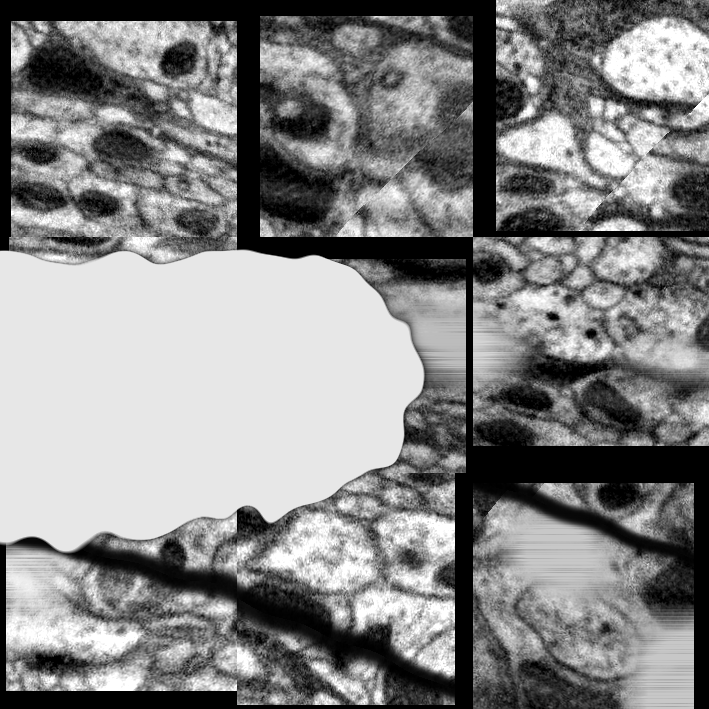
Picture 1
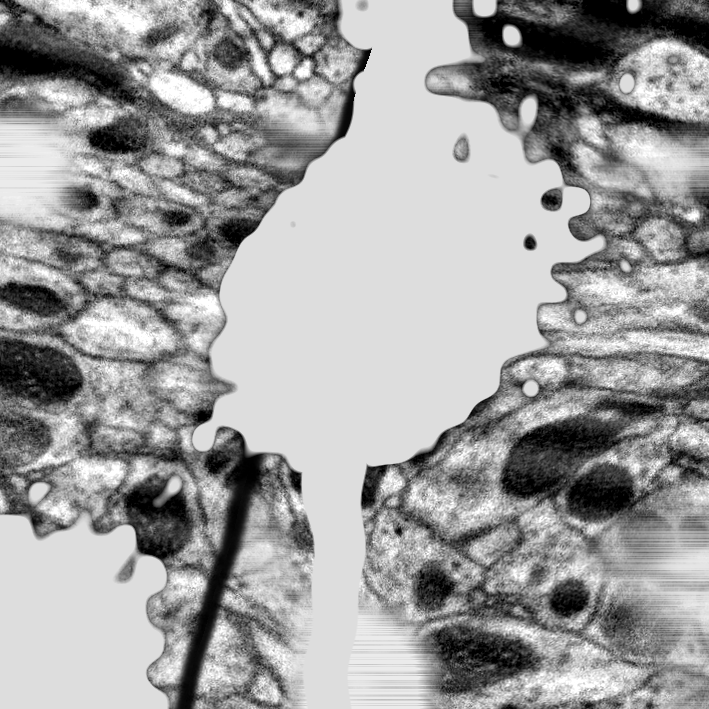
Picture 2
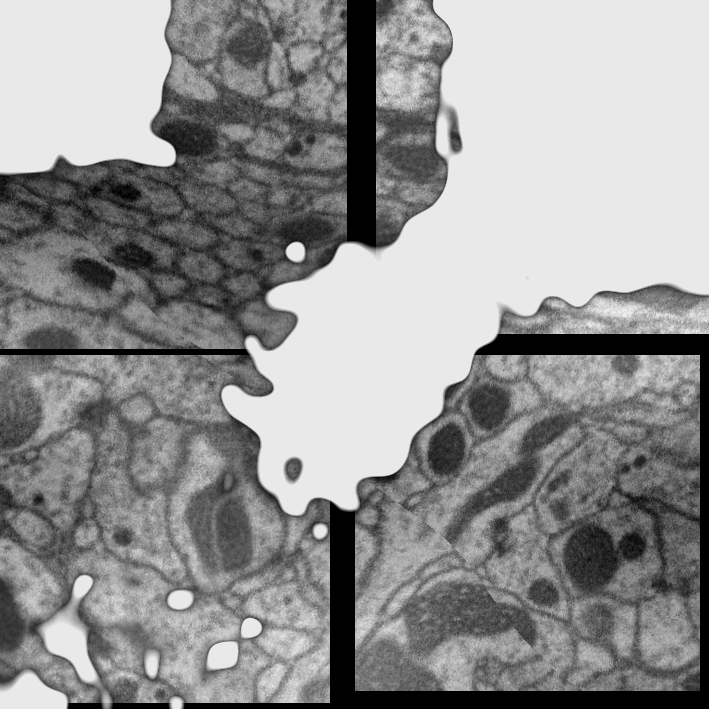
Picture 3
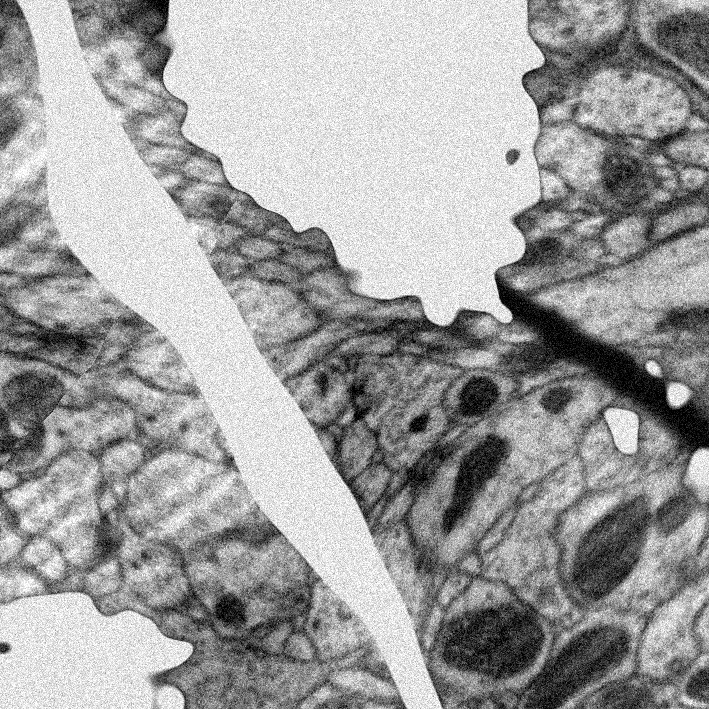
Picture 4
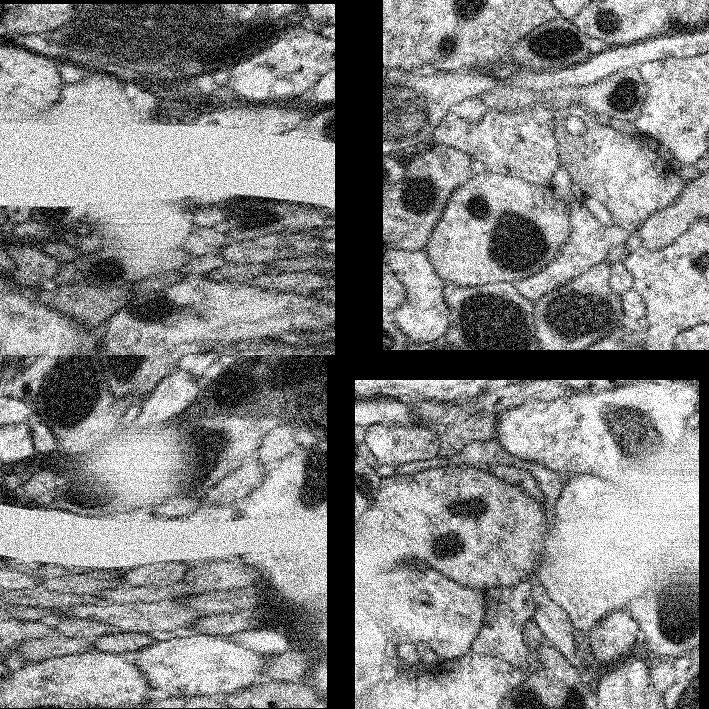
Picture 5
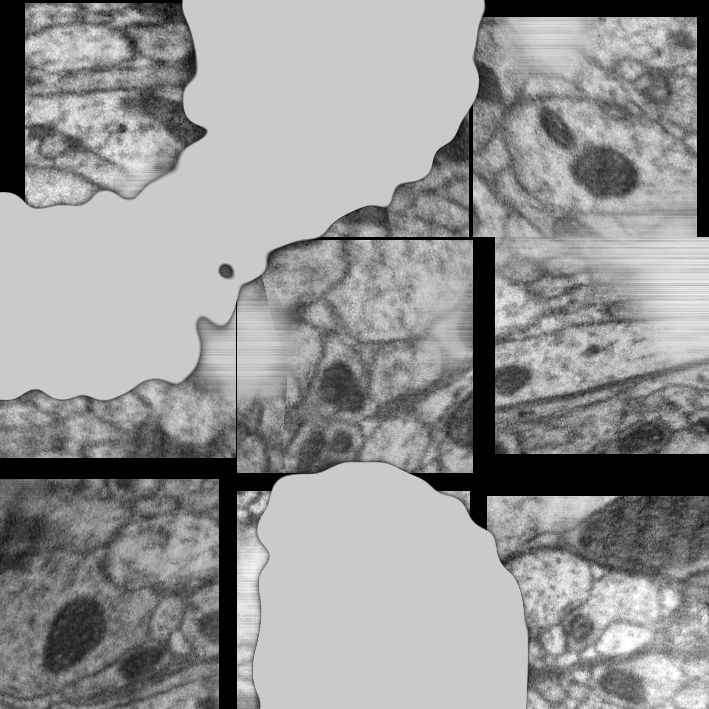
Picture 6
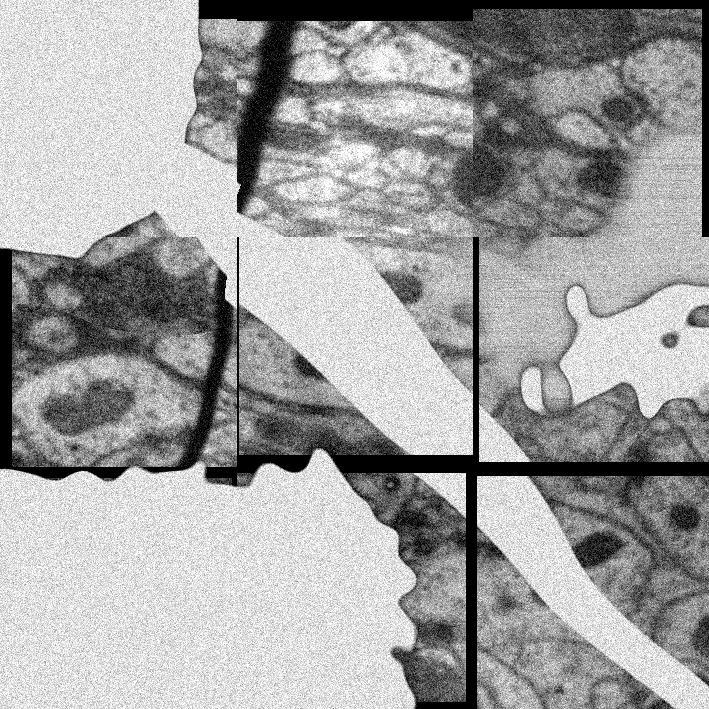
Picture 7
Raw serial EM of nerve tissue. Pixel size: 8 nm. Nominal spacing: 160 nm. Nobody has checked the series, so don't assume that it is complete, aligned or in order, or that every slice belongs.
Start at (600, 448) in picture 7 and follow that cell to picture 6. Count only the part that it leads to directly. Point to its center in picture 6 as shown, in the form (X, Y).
(659, 43)

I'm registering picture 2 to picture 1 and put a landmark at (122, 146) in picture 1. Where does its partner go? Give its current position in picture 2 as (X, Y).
(84, 130)

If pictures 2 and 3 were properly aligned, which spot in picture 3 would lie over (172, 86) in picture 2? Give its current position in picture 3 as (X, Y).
(199, 86)

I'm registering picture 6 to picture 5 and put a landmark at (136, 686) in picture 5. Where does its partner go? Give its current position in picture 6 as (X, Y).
(55, 70)

